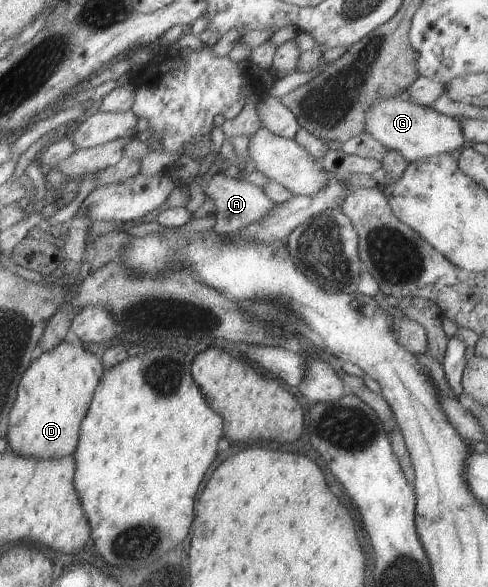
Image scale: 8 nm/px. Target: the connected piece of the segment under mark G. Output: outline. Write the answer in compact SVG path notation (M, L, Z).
M398 95L372 102L364 112L364 131L376 138L381 146L400 154L407 164L425 157L450 154L466 145L458 121L444 116L430 107L400 99Z

